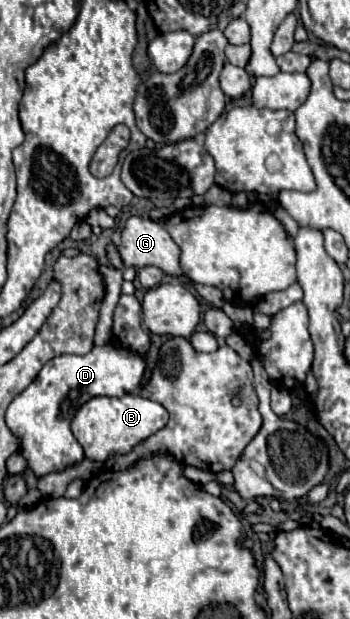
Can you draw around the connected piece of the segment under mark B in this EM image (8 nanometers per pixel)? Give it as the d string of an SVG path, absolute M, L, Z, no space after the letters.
M126 393L122 397L92 397L84 403L72 419L72 433L84 449L84 457L90 461L104 463L110 455L126 453L142 439L168 423L168 411L150 399Z

